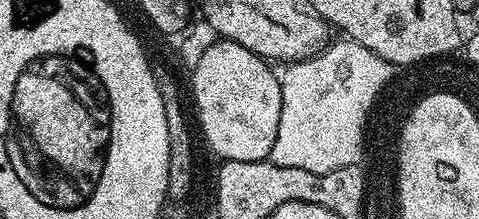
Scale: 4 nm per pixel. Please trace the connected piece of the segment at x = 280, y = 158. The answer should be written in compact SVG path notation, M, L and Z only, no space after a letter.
M334 40L332 44L308 57L306 61L294 61L284 66L285 74L280 74L281 118L279 131L275 135L271 160L283 167L299 167L312 173L330 173L339 167L358 164L362 159L361 148L367 145L365 120L377 101L377 96L392 79L395 67L375 51L363 47L358 41Z

